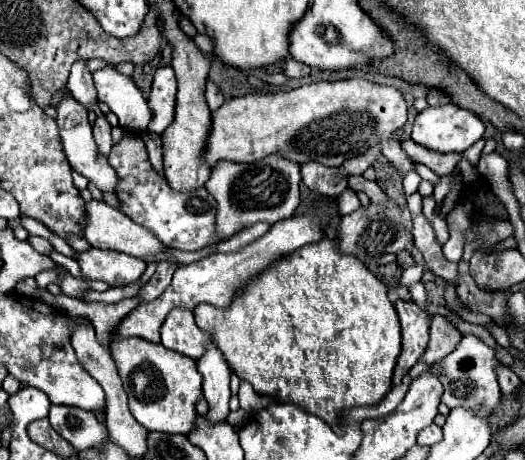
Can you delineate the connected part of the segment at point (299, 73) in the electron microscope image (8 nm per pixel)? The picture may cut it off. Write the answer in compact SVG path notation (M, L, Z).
M287 56L283 72L285 72L287 78L303 78L303 76L311 74L311 68L305 66L305 64L301 64L301 62L297 62L297 60L293 60L291 56Z

